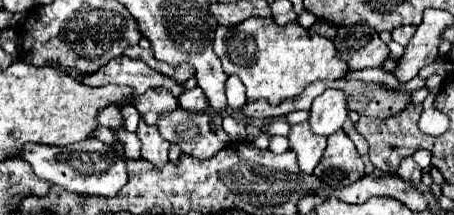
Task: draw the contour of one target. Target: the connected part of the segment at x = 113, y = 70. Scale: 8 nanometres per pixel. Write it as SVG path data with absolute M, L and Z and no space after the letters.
M125 55L115 57L105 67L101 67L97 73L85 75L83 83L91 85L91 87L103 87L107 83L129 85L139 95L145 93L147 89L157 89L157 87L163 87L163 89L171 91L175 97L179 97L183 93L183 85L179 85L173 79L157 73L155 69L145 65L143 61L133 61Z

